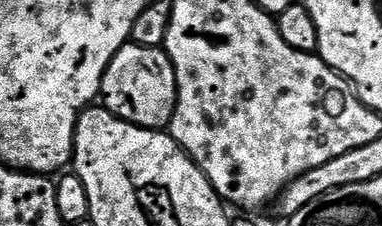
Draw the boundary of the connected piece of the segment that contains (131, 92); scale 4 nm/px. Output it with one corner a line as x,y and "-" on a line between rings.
128,42
114,58
102,77
103,106
120,119
151,131
167,128
176,108
176,69
167,51

